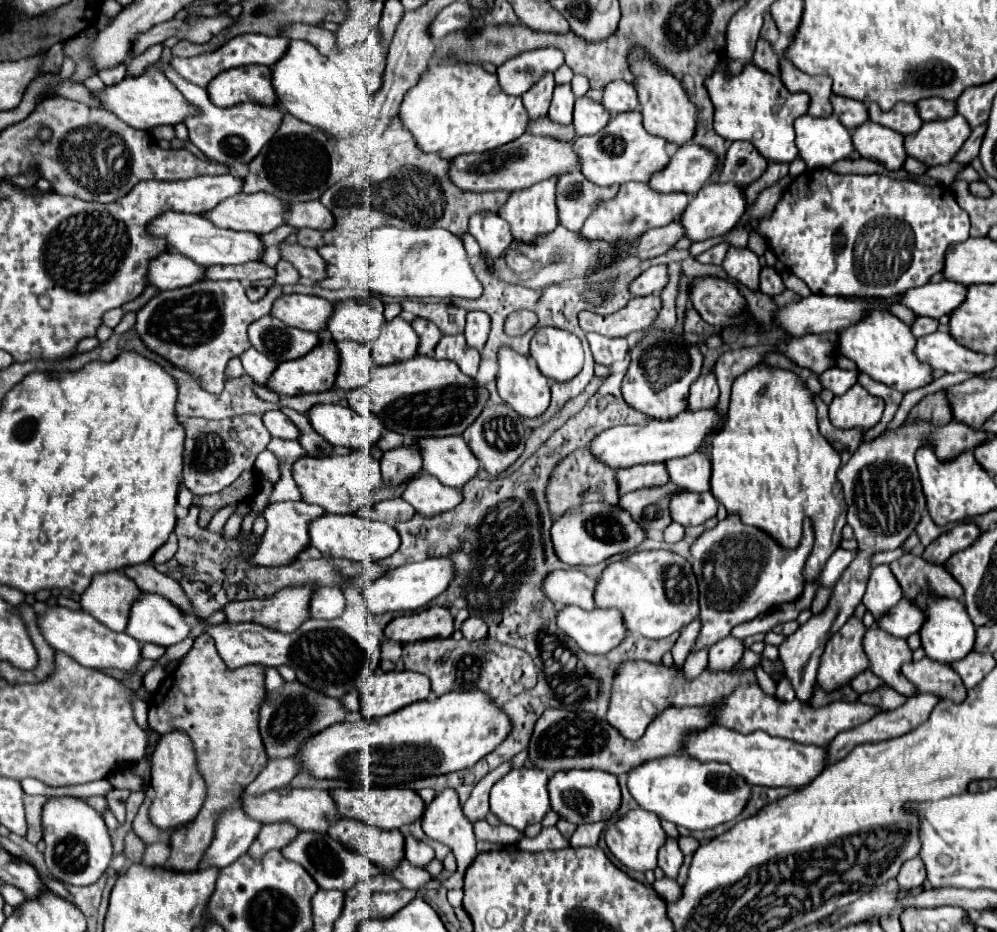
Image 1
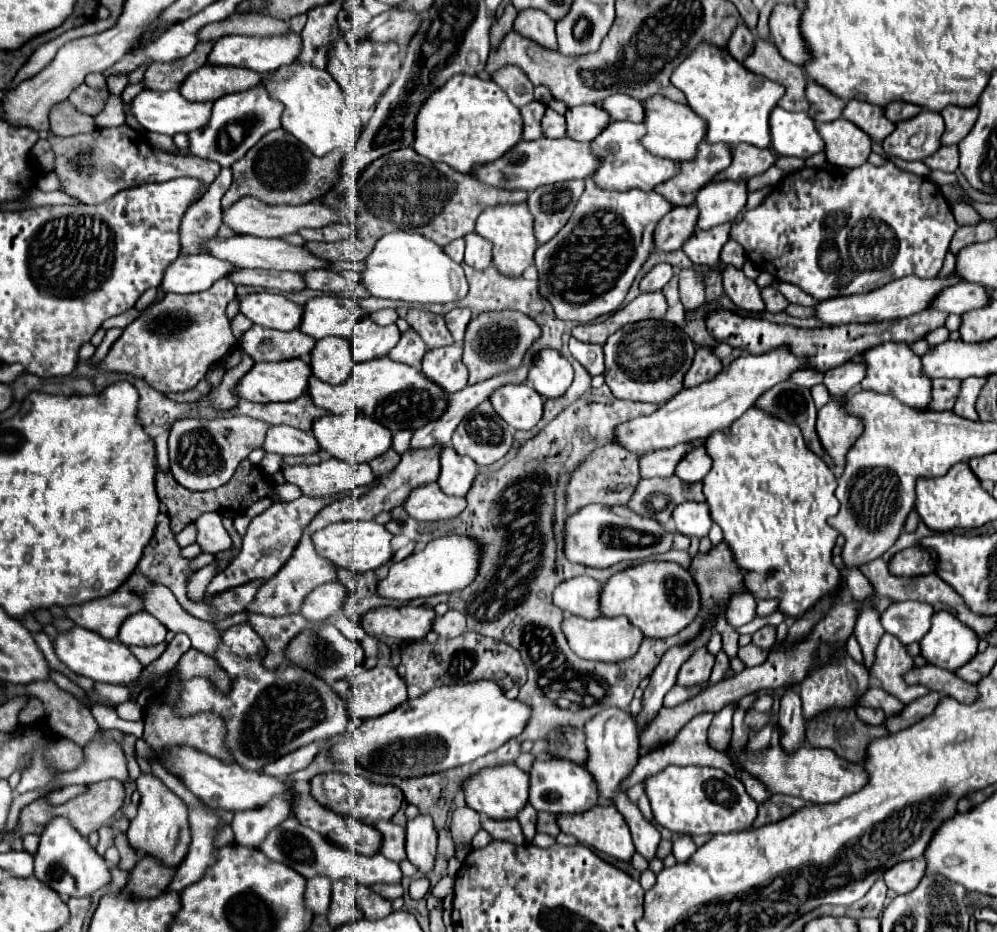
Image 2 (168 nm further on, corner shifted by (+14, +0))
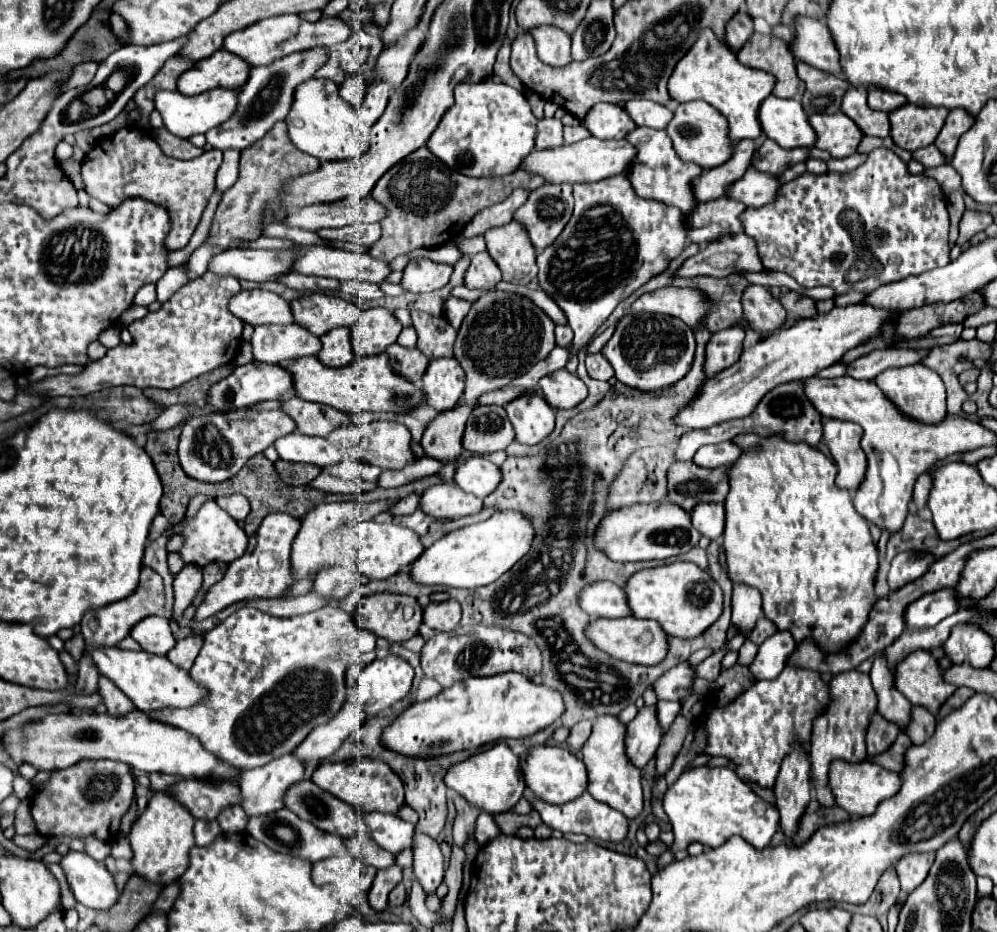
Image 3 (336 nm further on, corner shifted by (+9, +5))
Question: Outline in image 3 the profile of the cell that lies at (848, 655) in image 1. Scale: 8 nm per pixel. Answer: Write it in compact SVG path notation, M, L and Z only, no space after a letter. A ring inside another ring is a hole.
M847 671L843 675L835 675L829 683L831 687L831 705L823 713L823 717L815 719L813 735L811 735L811 785L817 791L817 801L823 807L837 807L835 797L827 783L827 771L831 761L841 759L847 763L863 763L865 753L865 731L871 721L871 715L877 711L877 695L871 687L869 675L863 675L859 671Z

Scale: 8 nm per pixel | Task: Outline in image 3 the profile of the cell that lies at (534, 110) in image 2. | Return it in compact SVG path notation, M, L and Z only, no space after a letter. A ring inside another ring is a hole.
M541 119L537 123L537 139L535 139L535 149L555 149L563 145L563 125L559 119Z

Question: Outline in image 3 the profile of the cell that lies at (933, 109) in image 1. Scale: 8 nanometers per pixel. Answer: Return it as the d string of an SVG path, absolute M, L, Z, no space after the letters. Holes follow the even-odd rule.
M869 87L867 91L869 91L869 107L877 109L877 111L889 113L907 103L907 99L903 99L903 95L893 93L893 91L885 91L879 87Z

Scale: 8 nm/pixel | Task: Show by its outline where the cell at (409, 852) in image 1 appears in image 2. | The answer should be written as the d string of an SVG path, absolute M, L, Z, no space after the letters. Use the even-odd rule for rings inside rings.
M378 822L376 824L376 830L384 836L384 844L380 848L380 852L394 860L394 862L402 862L406 860L406 846L404 846L404 828L392 824L392 822Z

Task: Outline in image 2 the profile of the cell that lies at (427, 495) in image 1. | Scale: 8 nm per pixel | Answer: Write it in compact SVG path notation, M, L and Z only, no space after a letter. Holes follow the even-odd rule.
M436 482L414 488L404 502L404 510L412 518L424 522L454 518L458 512L462 512L462 508L466 508L466 500L444 494Z

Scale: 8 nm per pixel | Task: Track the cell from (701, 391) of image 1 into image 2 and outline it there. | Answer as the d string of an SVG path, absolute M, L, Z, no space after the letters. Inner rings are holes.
M698 348L696 356L694 356L694 362L684 376L684 388L694 388L698 384L704 384L704 382L712 380L712 378L718 376L720 370L722 370L722 364L710 352L710 348Z

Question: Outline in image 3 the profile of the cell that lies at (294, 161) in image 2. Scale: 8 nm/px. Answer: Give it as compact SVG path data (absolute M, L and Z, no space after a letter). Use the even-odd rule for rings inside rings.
M285 121L275 123L275 127L259 139L255 145L247 147L247 151L241 151L241 165L239 165L239 179L233 187L229 187L223 193L223 199L215 211L209 235L205 243L213 245L215 253L233 249L239 241L255 241L261 237L261 227L265 221L265 209L269 203L277 201L279 189L283 185L283 179L303 175L307 171L315 171L319 167L319 159L301 153L287 135Z

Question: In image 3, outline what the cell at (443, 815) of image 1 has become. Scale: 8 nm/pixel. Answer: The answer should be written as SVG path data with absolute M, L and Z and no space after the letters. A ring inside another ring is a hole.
M417 835L417 847L413 849L415 865L413 875L423 887L425 895L433 895L437 887L443 883L443 855L435 839L427 839L427 835Z

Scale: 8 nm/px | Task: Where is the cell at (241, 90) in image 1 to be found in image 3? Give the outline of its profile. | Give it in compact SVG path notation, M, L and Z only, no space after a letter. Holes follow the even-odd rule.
M219 49L211 57L201 59L195 63L195 67L187 69L177 81L177 91L189 97L215 87L239 89L247 81L249 69L251 67L243 63L243 59L225 49Z

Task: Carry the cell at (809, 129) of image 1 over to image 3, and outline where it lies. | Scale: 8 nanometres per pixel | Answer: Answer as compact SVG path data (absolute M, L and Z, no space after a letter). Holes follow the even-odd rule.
M769 95L759 107L763 137L773 139L785 149L813 147L815 131L797 99L779 99Z

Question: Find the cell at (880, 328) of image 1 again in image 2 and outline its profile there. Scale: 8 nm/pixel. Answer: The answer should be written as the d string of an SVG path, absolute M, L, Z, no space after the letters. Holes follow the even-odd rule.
M886 342L886 344L868 348L860 356L864 358L864 364L866 364L866 376L860 382L860 386L864 390L890 394L890 396L902 400L904 404L910 404L912 408L920 408L920 410L930 404L930 380L926 376L922 376L920 356L916 356L908 344Z

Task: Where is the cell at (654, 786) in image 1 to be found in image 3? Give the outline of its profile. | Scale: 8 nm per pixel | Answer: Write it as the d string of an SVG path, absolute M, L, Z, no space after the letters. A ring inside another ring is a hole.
M697 767L679 777L679 781L669 787L663 799L665 813L669 815L675 841L670 851L675 854L686 850L691 843L701 843L707 847L721 847L729 837L739 835L755 849L765 849L779 829L777 807L765 803L749 785L741 783L733 769L717 767Z

